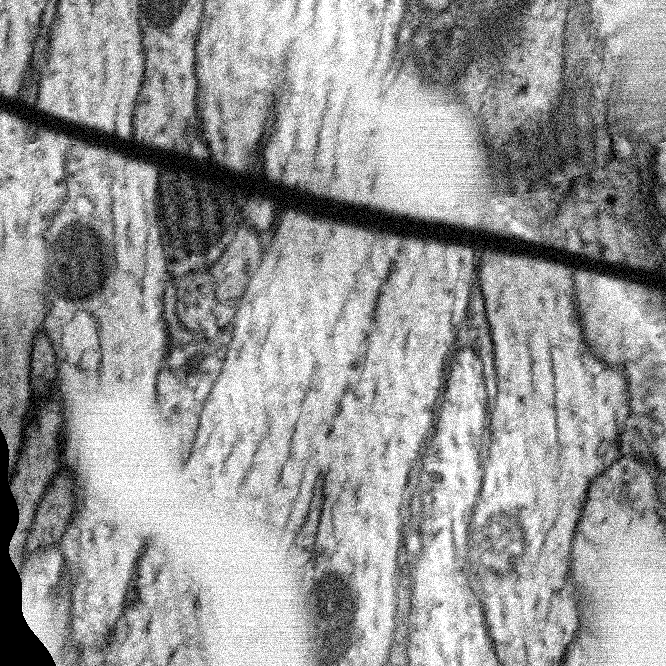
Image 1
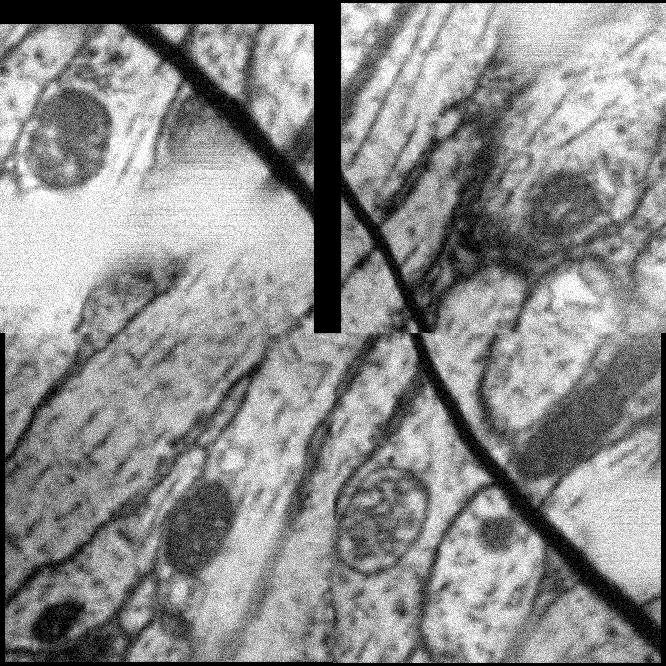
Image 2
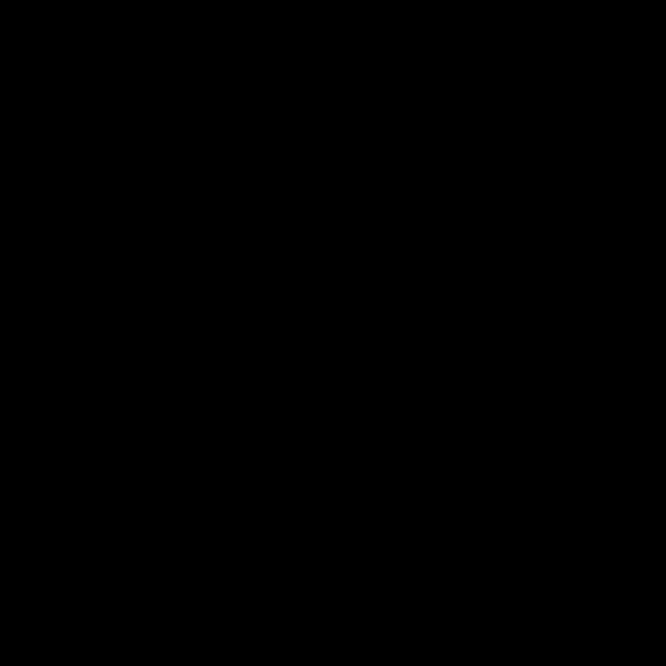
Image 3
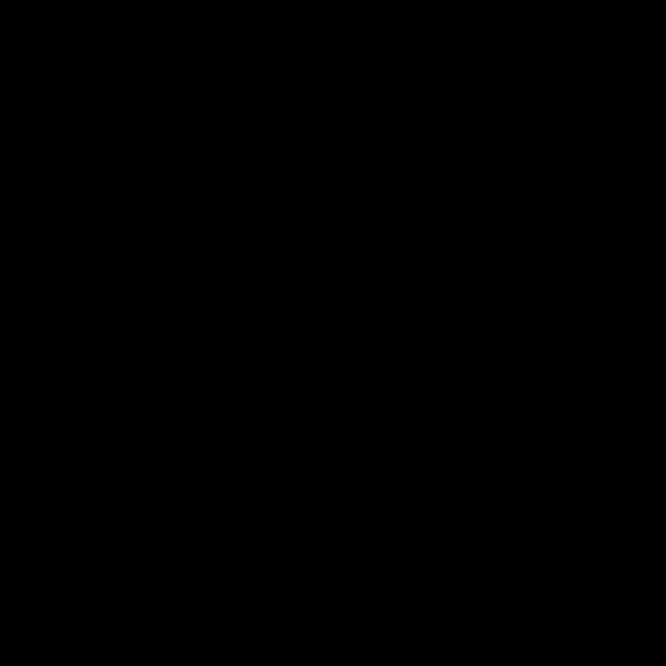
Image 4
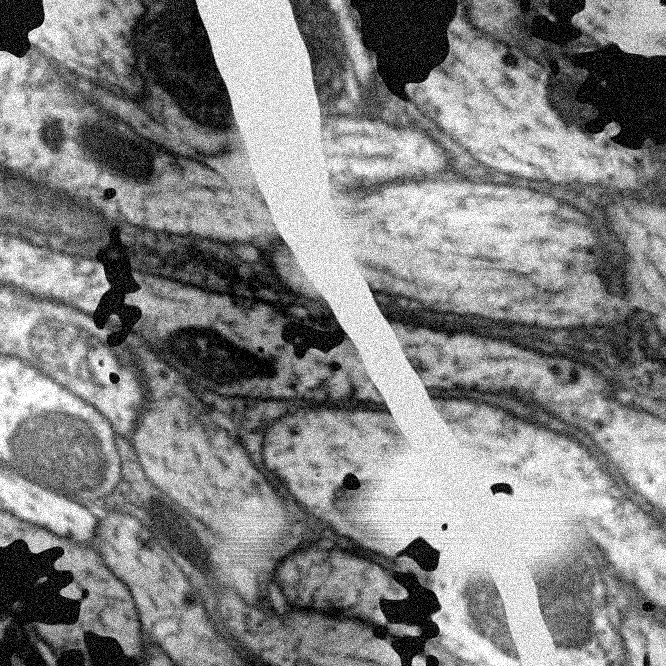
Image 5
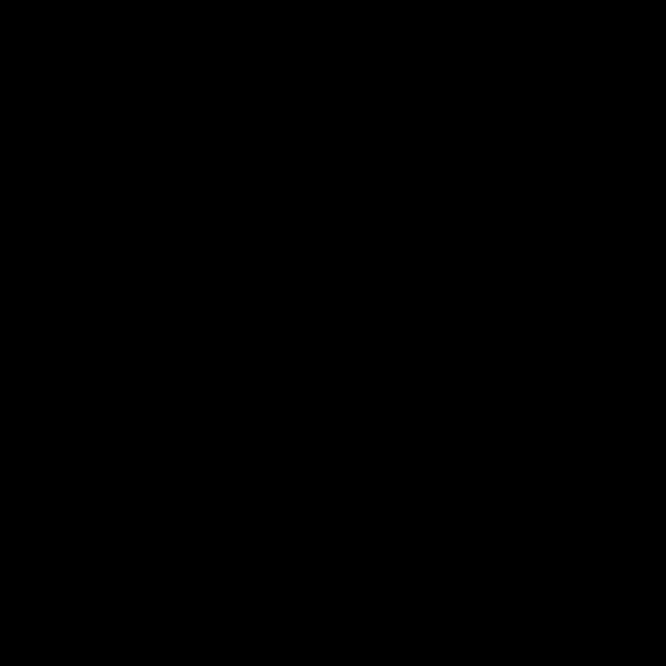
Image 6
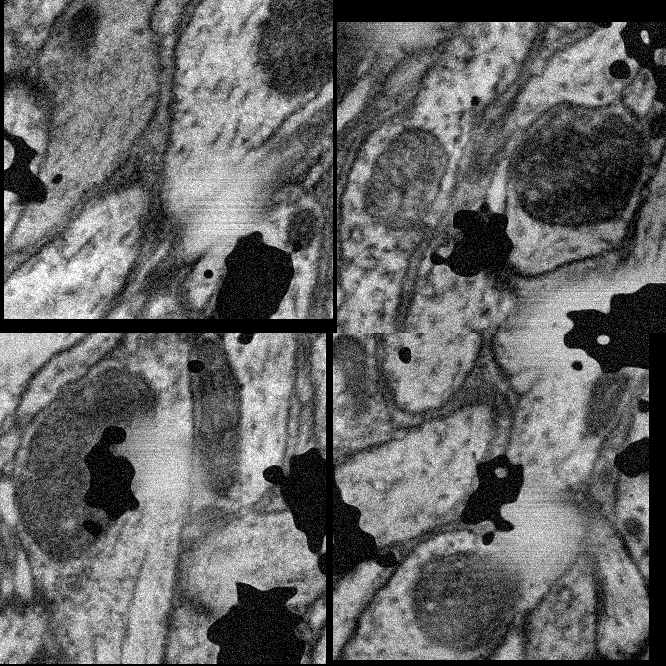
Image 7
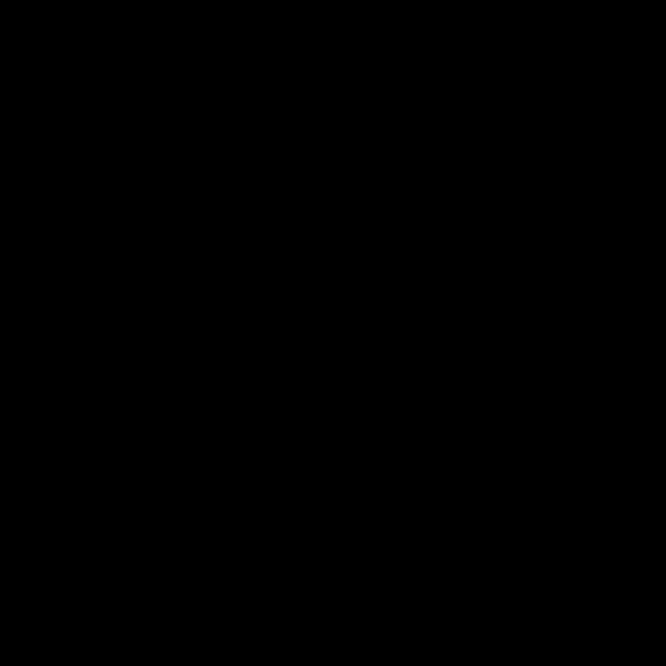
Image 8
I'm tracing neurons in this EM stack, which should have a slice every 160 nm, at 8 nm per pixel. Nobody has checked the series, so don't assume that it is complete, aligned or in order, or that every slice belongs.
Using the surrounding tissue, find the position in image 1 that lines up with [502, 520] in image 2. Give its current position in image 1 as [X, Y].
[608, 512]

